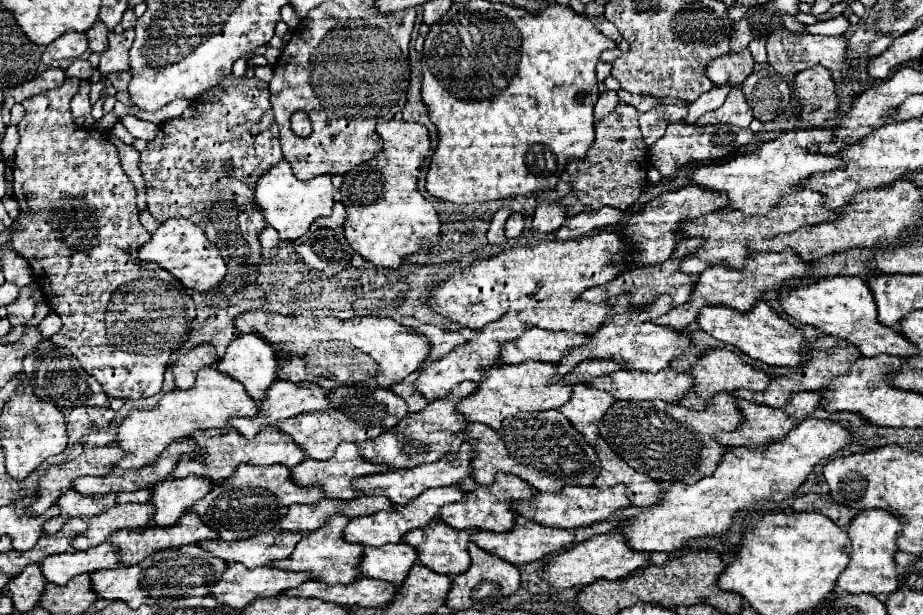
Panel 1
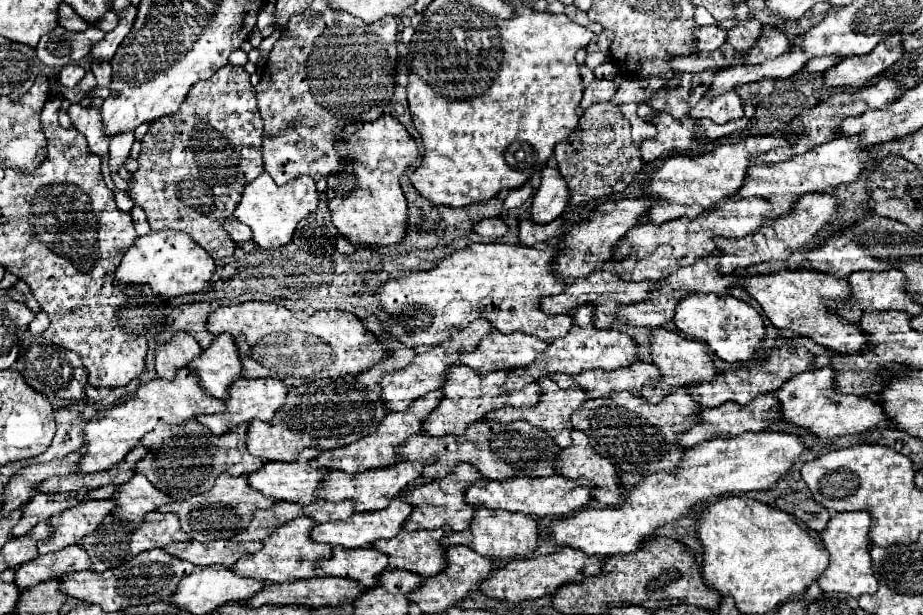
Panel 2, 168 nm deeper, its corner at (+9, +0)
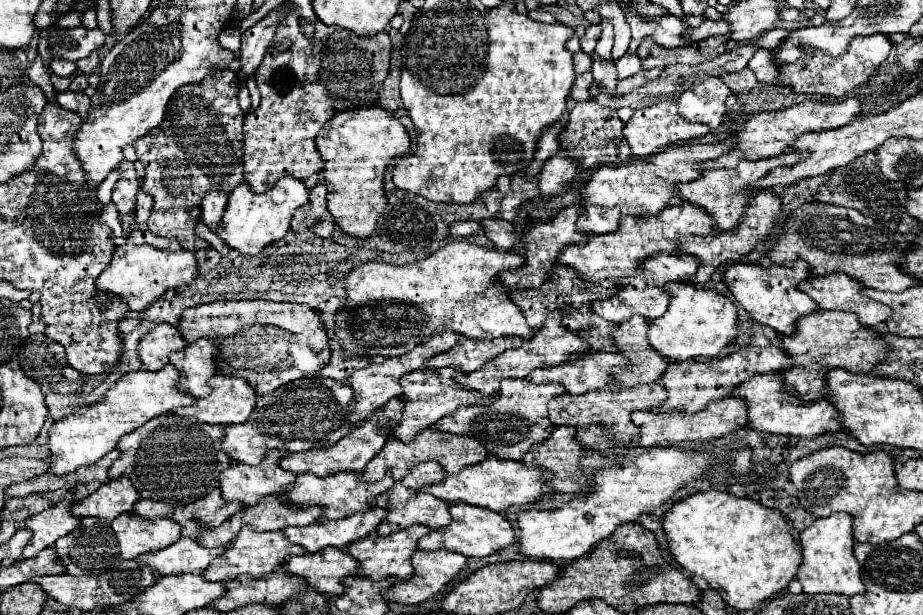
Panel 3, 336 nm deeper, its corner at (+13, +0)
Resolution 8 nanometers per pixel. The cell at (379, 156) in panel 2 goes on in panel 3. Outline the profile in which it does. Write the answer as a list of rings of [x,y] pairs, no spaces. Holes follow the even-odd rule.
[[[369,105],[335,115],[323,131],[319,131],[315,143],[325,161],[323,183],[327,187],[327,207],[335,225],[353,237],[373,237],[377,221],[387,207],[383,187],[385,171],[395,157],[403,157],[411,151],[407,129],[387,109]]]

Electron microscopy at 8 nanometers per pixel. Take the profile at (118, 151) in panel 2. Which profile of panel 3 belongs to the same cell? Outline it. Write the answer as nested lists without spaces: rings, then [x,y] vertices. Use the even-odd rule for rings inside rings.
[[[123,159],[119,163],[119,181],[115,183],[113,189],[113,203],[117,205],[119,213],[121,213],[121,225],[127,231],[135,229],[135,195],[139,191],[139,181],[137,181],[137,173],[133,169],[133,163],[129,163],[127,159]]]

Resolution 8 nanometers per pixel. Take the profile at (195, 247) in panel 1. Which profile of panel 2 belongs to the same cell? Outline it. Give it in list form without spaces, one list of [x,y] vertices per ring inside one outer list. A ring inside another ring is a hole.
[[[151,231],[125,251],[121,265],[115,271],[115,279],[121,285],[149,285],[155,297],[173,299],[179,295],[201,291],[203,285],[215,273],[215,261],[203,247],[199,247],[189,235],[179,231]]]

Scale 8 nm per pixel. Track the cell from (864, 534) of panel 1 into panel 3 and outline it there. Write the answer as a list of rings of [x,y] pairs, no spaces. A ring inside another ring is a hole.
[[[835,513],[825,519],[817,519],[811,527],[801,531],[799,543],[803,547],[803,565],[799,567],[797,579],[805,593],[839,593],[839,595],[861,595],[865,585],[859,575],[859,563],[853,555],[853,519],[847,513]]]

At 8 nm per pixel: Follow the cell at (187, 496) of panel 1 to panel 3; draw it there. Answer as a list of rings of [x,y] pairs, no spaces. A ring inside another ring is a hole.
[[[127,475],[113,479],[105,485],[101,485],[95,493],[91,493],[87,499],[73,505],[73,515],[77,517],[101,517],[101,519],[117,519],[121,513],[127,513],[133,509],[133,505],[139,501],[139,491],[131,485],[131,479]]]

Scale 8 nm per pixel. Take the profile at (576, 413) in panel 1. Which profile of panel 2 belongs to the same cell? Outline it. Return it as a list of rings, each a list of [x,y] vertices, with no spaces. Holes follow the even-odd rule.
[[[547,375],[539,377],[539,381],[535,381],[535,383],[539,383],[539,389],[541,389],[541,399],[539,399],[539,403],[535,407],[503,407],[503,409],[497,409],[497,411],[489,411],[485,415],[485,419],[499,421],[499,423],[511,423],[511,421],[523,419],[523,421],[543,429],[547,435],[551,435],[551,439],[553,439],[553,443],[557,447],[561,447],[561,449],[569,447],[569,443],[571,443],[571,429],[573,429],[569,417],[571,417],[571,411],[575,407],[579,407],[587,399],[587,393],[579,391],[579,389],[575,389],[575,391],[573,389],[561,389]]]

